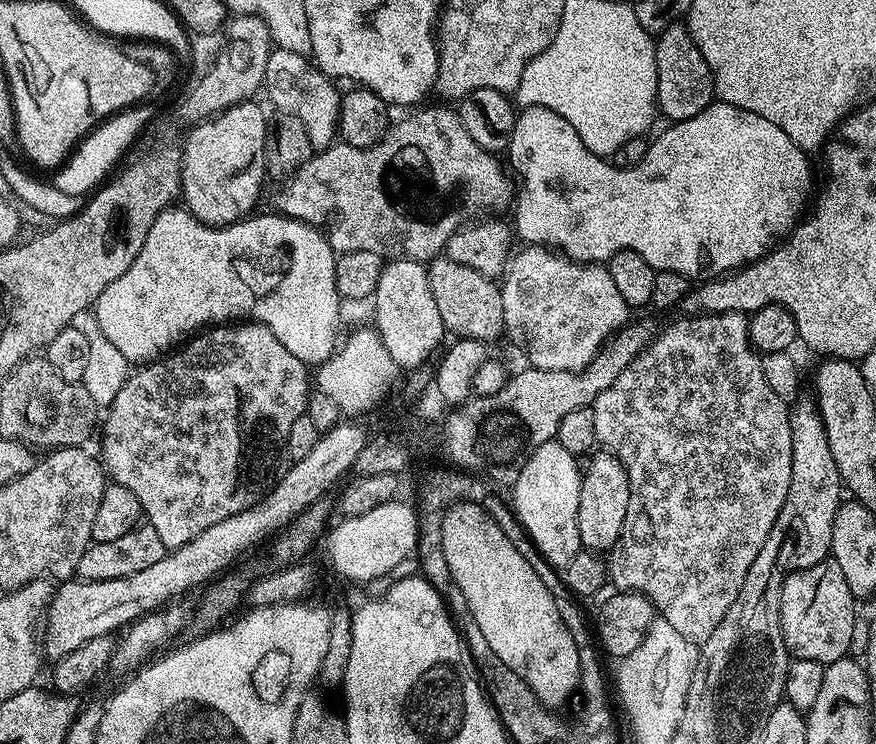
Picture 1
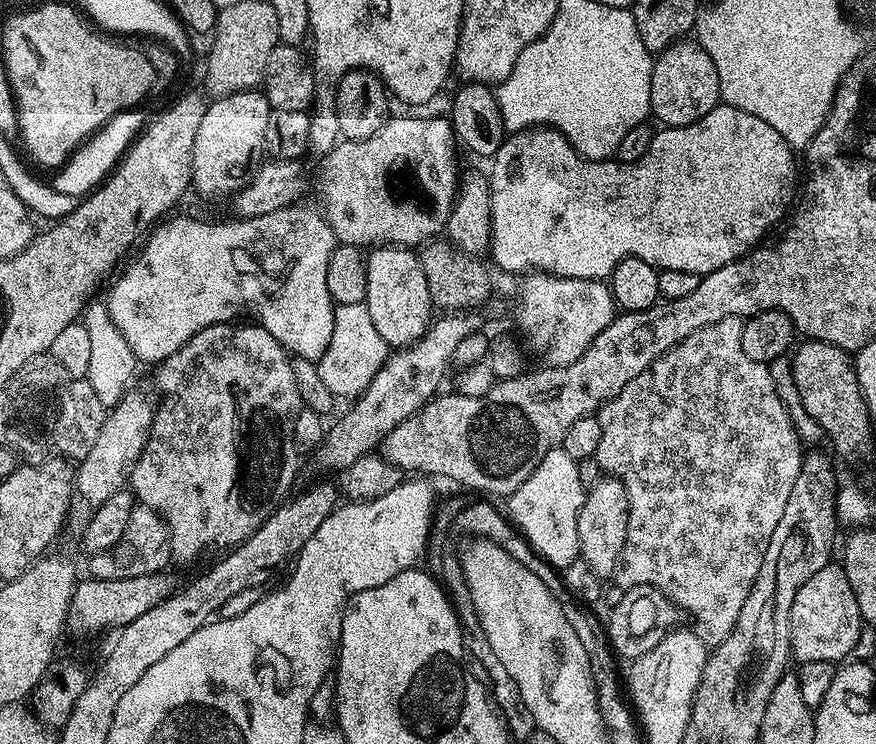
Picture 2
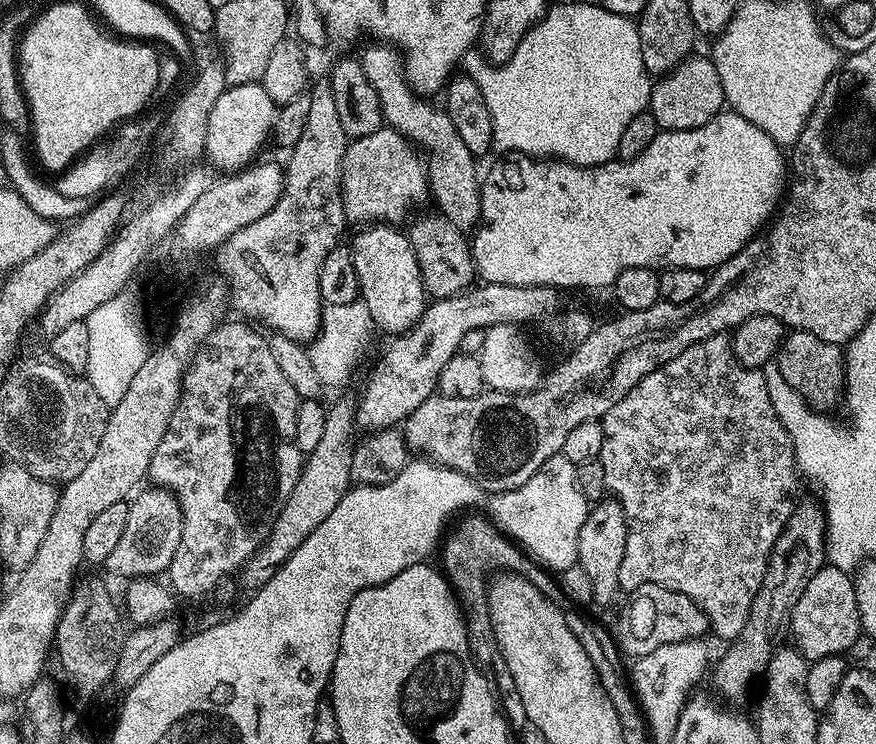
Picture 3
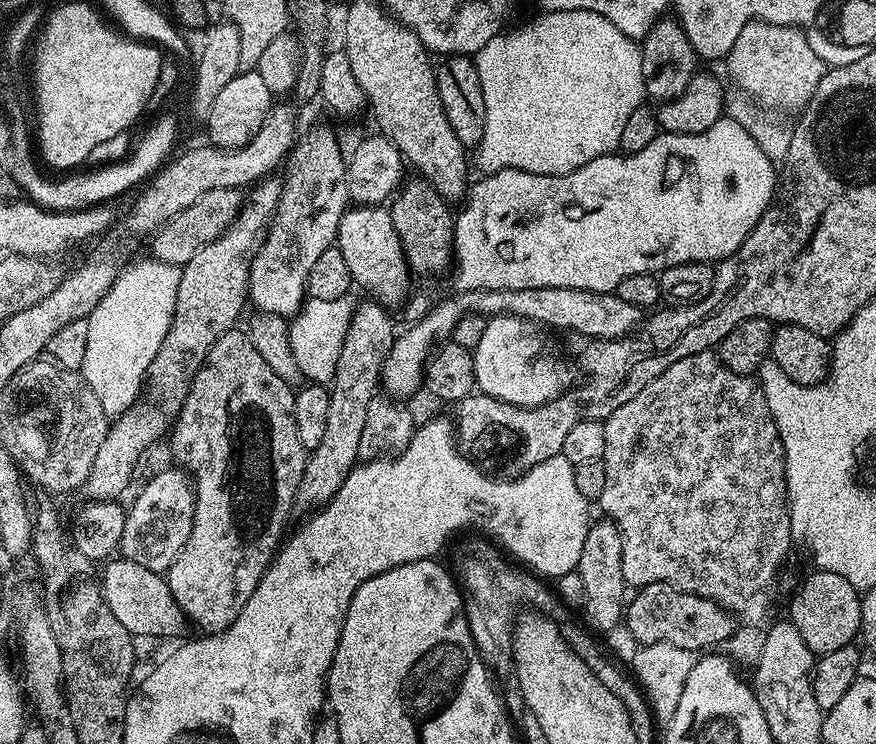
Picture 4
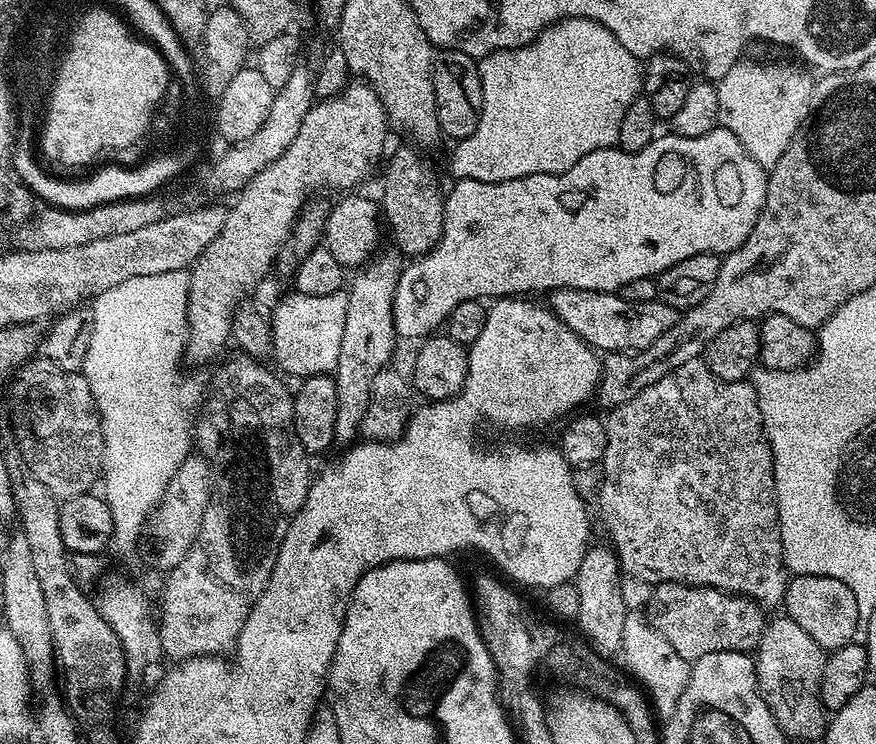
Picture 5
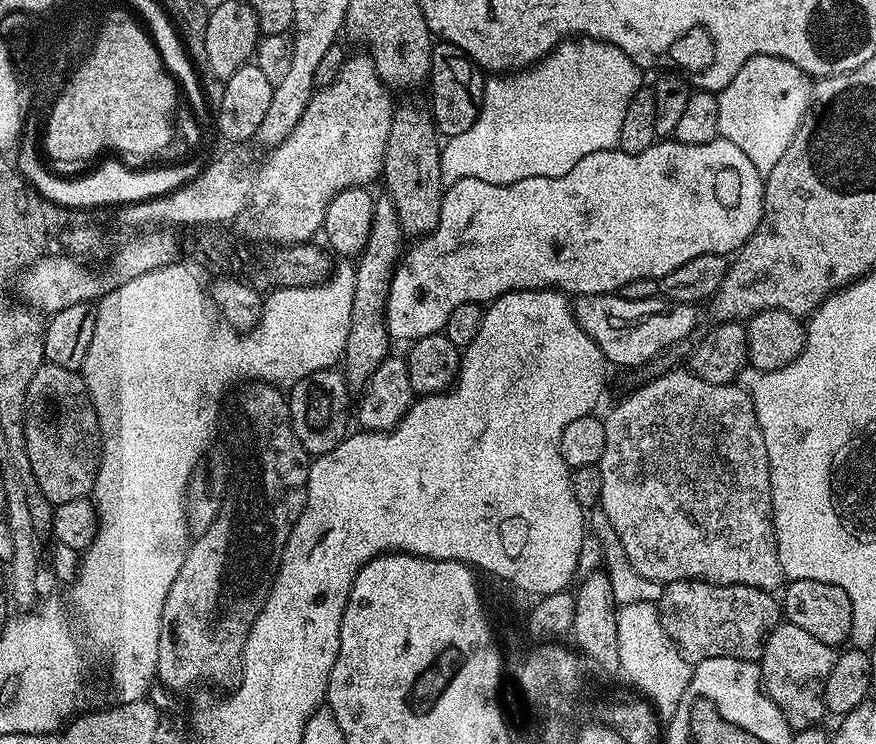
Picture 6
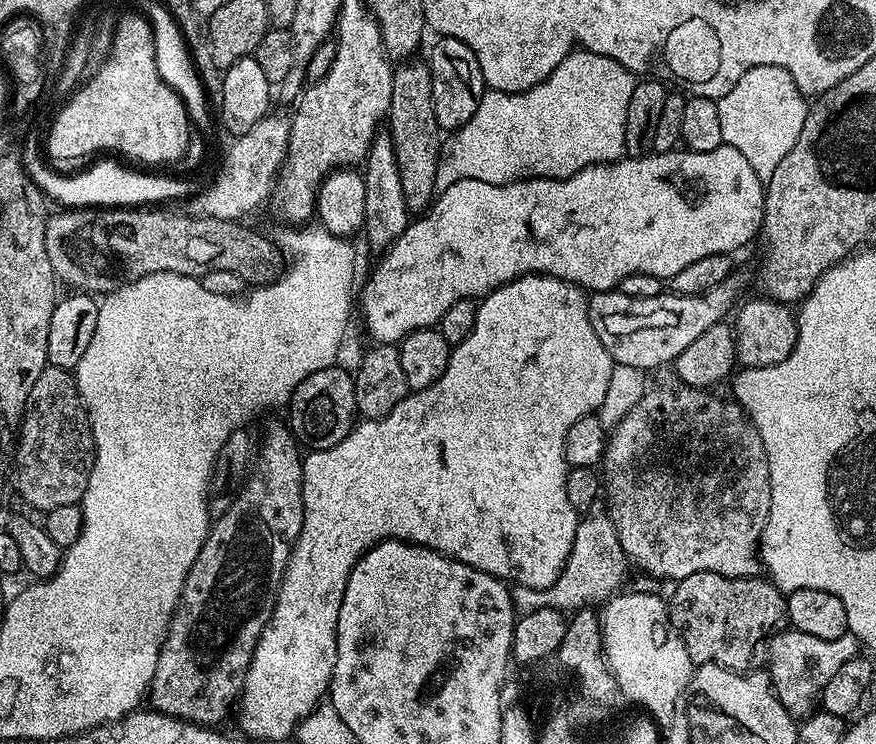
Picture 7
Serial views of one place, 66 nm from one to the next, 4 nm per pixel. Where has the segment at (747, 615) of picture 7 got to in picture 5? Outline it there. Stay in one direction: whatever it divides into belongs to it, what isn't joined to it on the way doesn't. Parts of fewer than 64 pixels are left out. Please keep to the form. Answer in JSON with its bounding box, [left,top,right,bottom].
[646,584,766,662]

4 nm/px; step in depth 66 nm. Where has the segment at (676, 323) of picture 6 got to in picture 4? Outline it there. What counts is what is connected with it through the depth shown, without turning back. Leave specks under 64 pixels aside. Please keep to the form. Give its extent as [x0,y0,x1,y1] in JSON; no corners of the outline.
[380,286,642,398]

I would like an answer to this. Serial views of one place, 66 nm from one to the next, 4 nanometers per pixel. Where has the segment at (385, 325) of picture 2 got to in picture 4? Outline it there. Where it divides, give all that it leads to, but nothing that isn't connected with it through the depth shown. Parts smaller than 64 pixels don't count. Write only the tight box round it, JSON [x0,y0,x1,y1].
[335,205,410,310]

